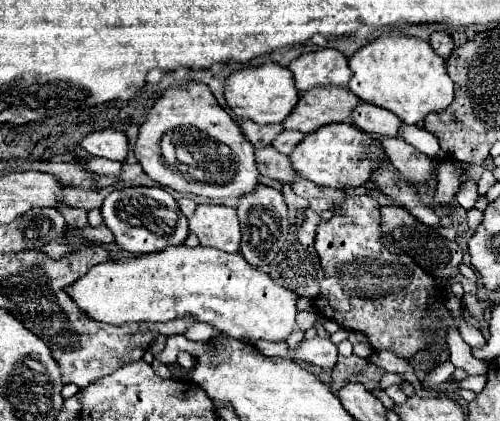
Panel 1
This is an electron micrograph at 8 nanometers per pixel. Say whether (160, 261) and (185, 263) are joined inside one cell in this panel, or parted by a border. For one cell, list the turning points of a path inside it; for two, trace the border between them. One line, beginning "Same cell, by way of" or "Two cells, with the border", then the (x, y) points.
Same cell, by way of (187, 257)

